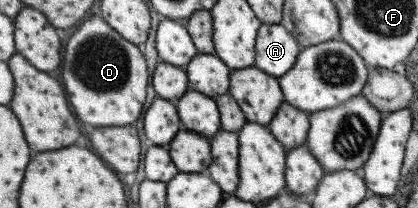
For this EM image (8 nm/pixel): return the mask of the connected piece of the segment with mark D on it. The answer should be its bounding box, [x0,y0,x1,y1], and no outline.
[62,17,148,127]

